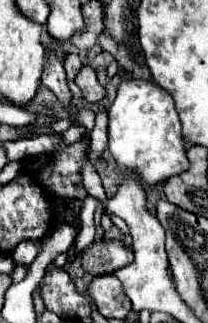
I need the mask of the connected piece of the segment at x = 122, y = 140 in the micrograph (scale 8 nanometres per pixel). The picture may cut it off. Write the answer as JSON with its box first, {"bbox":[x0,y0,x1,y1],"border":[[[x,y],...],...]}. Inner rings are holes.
{"bbox":[108,79,189,187],"border":[[[125,79],[119,85],[108,115],[108,149],[111,149],[111,157],[125,169],[125,173],[135,173],[147,187],[153,187],[189,169],[181,123],[175,113],[173,99],[157,83]]]}

